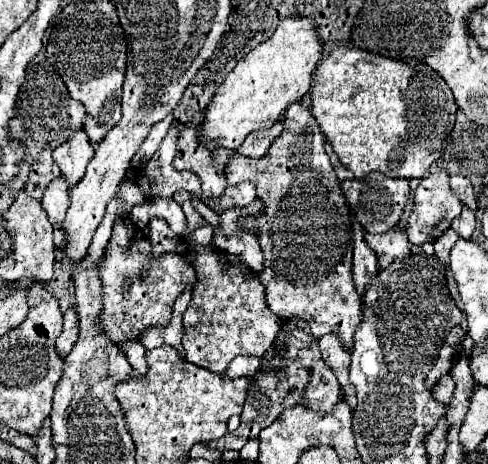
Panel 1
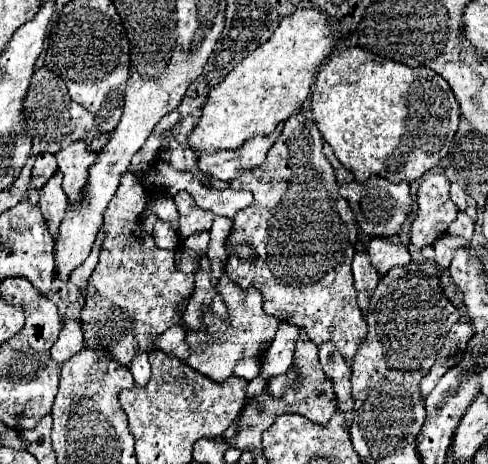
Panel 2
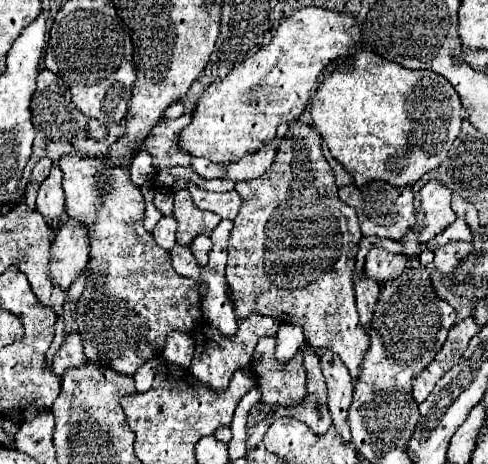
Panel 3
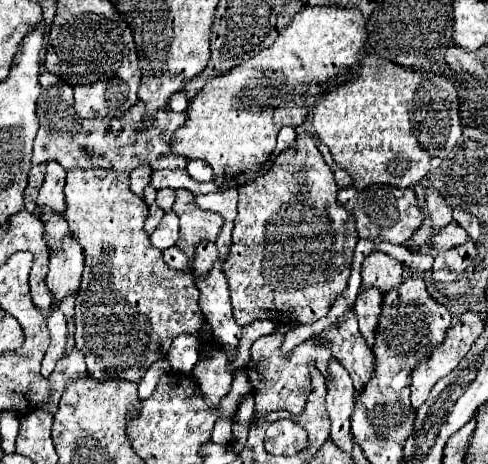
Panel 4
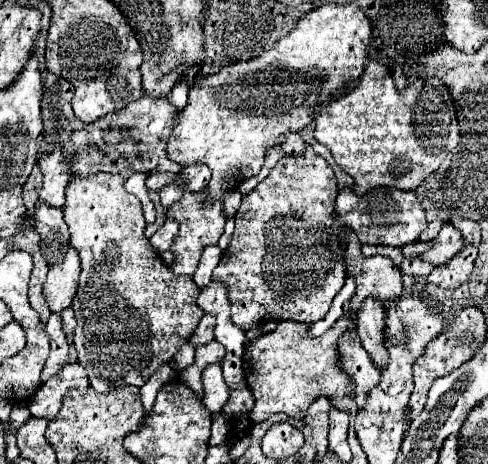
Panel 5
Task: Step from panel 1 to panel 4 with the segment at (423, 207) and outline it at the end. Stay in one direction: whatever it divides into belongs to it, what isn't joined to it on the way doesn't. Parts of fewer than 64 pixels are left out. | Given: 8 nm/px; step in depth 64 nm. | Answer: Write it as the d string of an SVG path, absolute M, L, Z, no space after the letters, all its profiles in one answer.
M436 188L426 190L426 208L430 212L432 234L440 232L446 224L452 222L452 208L446 200L442 202L442 196L440 196L440 192L436 192Z

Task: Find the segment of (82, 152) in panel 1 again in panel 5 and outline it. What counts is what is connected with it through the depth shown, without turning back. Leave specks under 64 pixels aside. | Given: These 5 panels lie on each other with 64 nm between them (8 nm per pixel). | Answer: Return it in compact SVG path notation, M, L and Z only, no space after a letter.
M74 174L66 188L64 220L70 228L70 244L78 250L82 260L82 274L78 292L74 296L72 308L76 312L78 326L74 330L74 346L80 364L88 370L90 386L96 392L108 392L108 388L134 384L140 388L144 380L160 366L164 360L172 360L176 354L176 344L190 338L198 328L204 312L198 308L198 286L190 276L176 276L170 266L166 266L160 254L152 248L144 236L146 220L140 200L124 190L126 176L120 174Z

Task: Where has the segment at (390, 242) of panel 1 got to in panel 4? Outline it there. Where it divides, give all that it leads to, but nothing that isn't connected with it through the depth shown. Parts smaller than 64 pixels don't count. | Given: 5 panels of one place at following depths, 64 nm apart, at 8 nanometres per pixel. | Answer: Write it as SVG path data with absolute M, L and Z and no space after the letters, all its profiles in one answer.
M372 252L362 262L362 288L376 286L380 292L388 292L392 288L398 288L402 282L402 262L382 254Z

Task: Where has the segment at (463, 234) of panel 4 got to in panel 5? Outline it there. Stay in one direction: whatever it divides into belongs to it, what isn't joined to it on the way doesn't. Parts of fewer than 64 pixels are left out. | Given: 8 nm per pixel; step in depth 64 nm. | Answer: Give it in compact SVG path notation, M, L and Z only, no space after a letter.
M448 222L442 226L440 234L430 240L430 242L412 242L408 246L402 248L402 252L406 256L412 256L412 258L422 258L422 260L428 260L432 262L434 266L438 264L444 264L446 260L450 260L454 254L458 254L464 246L464 238L462 234Z

